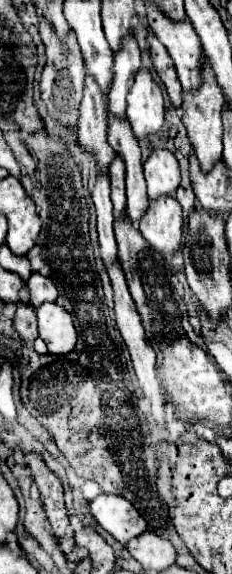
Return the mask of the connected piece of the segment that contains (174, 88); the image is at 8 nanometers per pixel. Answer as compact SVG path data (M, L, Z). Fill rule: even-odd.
M148 35L148 43L150 43L152 63L154 63L160 79L162 79L164 85L166 85L168 97L170 97L170 101L174 103L174 107L180 107L180 105L182 105L182 87L180 87L176 69L174 69L174 63L172 63L166 47L164 47L154 35Z

